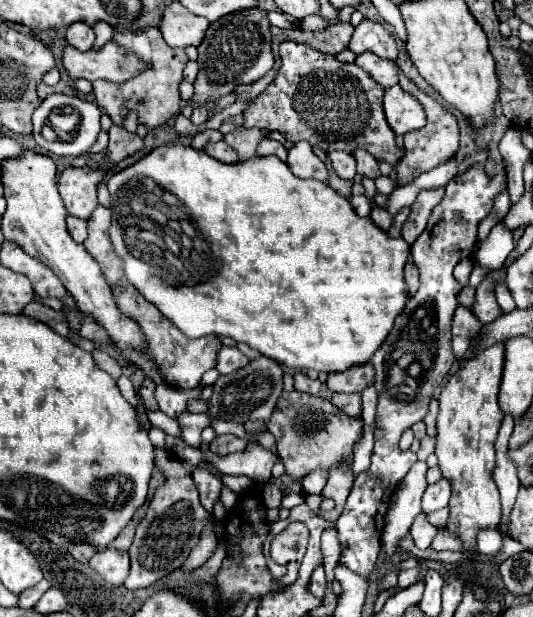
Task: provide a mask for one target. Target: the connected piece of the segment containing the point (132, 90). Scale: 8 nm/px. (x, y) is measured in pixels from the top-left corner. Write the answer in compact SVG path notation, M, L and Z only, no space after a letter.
M148 27L148 29L142 29L138 33L116 33L114 41L120 43L122 47L126 47L128 51L136 53L140 59L150 61L152 69L144 71L142 75L136 75L128 83L120 83L120 85L108 83L108 81L94 83L96 103L104 109L104 113L118 127L124 127L124 119L130 111L138 113L140 125L146 125L146 127L164 125L170 117L180 113L182 99L180 99L180 93L178 93L178 83L182 81L182 69L188 63L184 49L172 49L170 45L166 45L160 29L156 29L156 27Z

